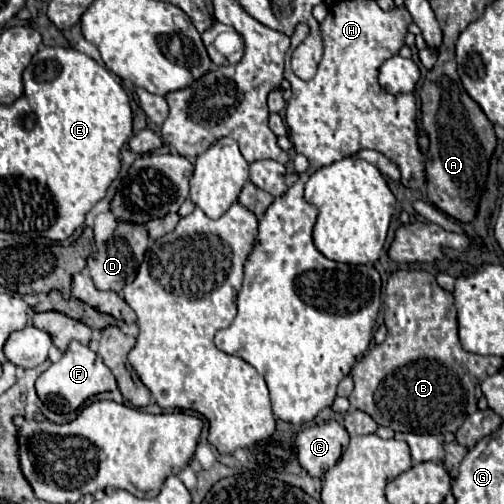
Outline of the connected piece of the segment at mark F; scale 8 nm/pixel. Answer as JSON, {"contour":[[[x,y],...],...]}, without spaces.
{"contour":[[[71,342],[69,348],[65,350],[63,358],[55,364],[51,364],[39,378],[37,378],[37,394],[39,398],[53,410],[59,414],[69,414],[73,410],[77,410],[87,398],[99,394],[99,392],[107,392],[107,390],[117,390],[117,382],[113,372],[103,364],[103,360],[89,350],[89,346],[83,346],[79,342]]]}

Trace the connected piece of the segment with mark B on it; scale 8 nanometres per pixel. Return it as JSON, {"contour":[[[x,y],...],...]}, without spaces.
{"contour":[[[397,270],[389,276],[387,280],[387,288],[385,288],[385,298],[383,298],[383,310],[385,310],[385,324],[387,324],[387,338],[385,342],[381,344],[375,344],[351,370],[351,378],[355,382],[355,388],[349,396],[349,402],[353,408],[357,410],[363,410],[367,412],[377,424],[381,426],[387,426],[395,432],[413,432],[413,434],[445,434],[445,432],[455,432],[463,420],[473,414],[477,410],[477,398],[475,398],[475,386],[485,380],[487,376],[495,374],[501,370],[503,366],[503,358],[499,356],[481,356],[481,354],[473,354],[473,352],[465,352],[459,344],[459,338],[457,338],[457,310],[453,306],[453,294],[443,290],[437,282],[435,282],[435,276],[425,272],[425,270]]]}

